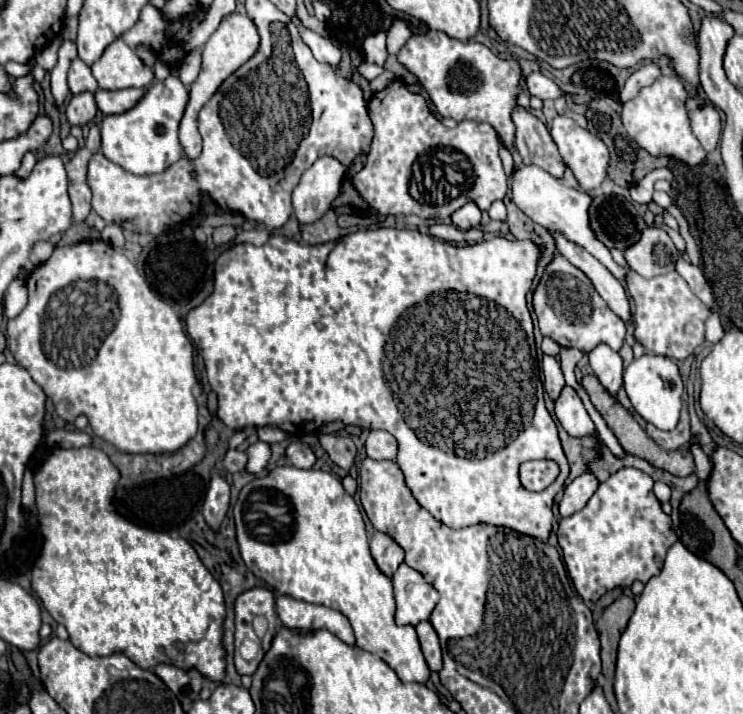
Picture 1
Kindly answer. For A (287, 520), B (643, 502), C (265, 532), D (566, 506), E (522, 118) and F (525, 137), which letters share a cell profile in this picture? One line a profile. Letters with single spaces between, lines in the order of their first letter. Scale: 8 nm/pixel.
A C
B
D
E F

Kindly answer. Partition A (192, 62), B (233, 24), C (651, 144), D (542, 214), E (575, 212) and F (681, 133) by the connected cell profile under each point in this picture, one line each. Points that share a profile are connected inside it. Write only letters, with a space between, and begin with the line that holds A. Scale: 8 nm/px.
A
B
C F
D E

